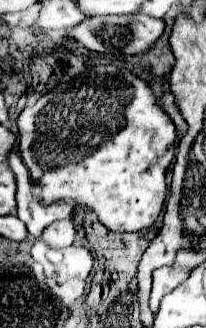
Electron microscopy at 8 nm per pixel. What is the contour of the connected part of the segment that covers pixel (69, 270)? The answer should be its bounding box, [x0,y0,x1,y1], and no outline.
[32,242,92,284]

